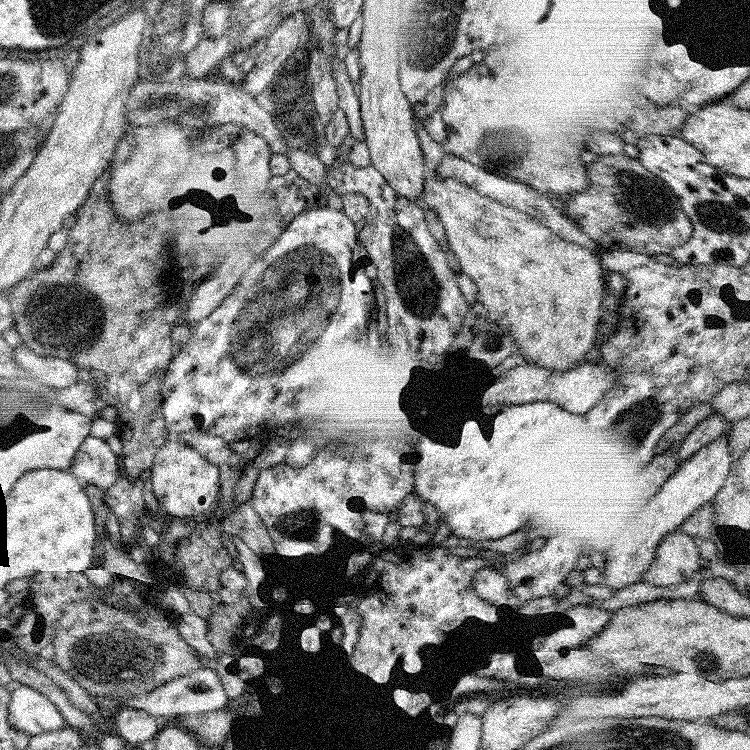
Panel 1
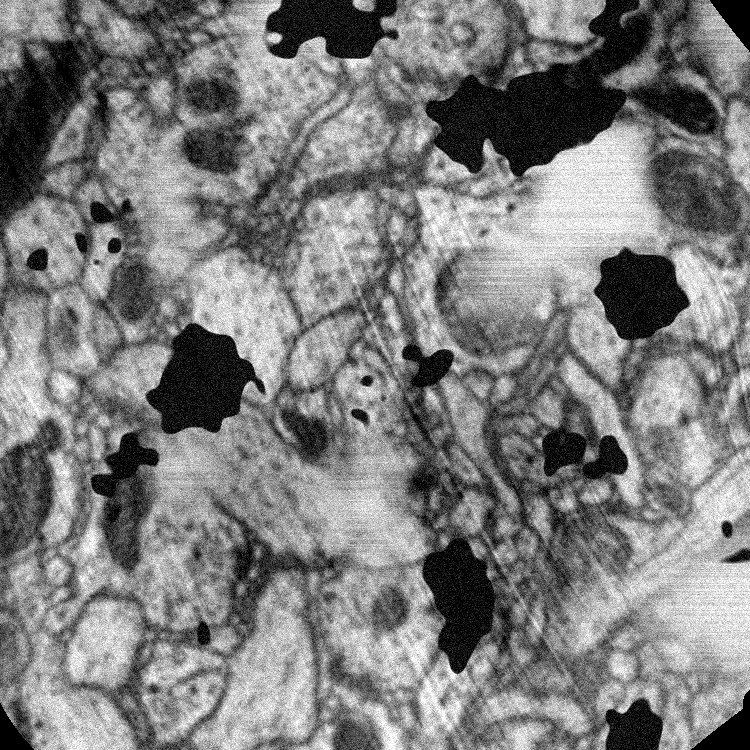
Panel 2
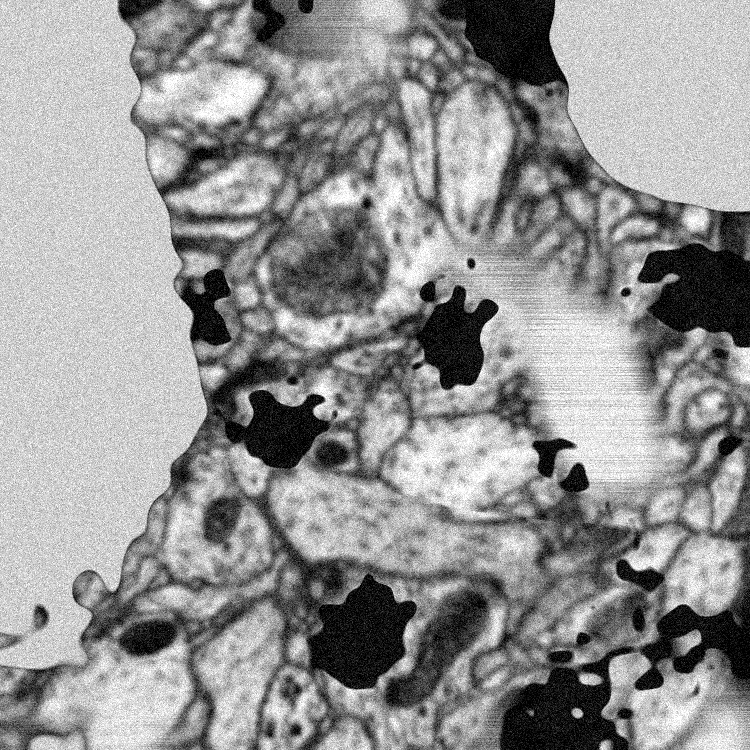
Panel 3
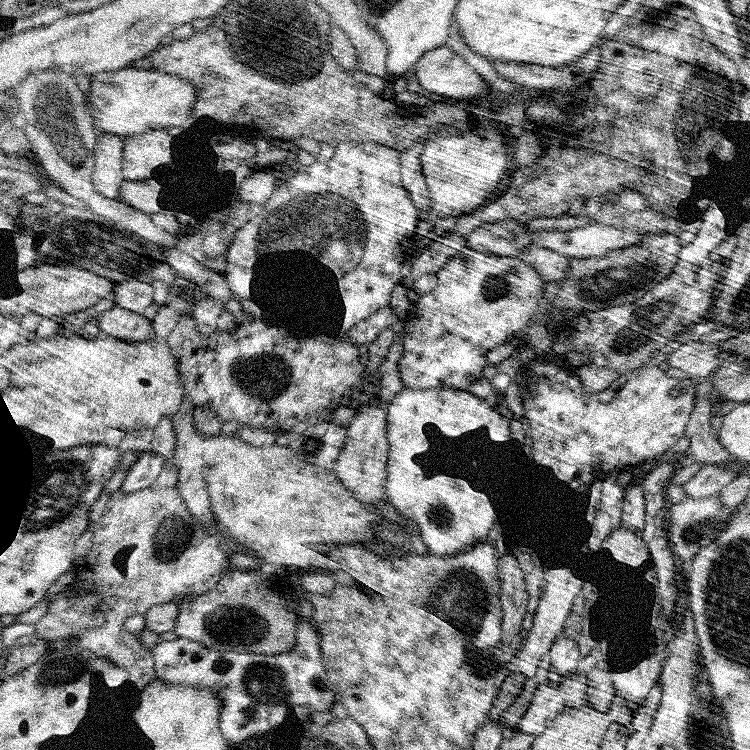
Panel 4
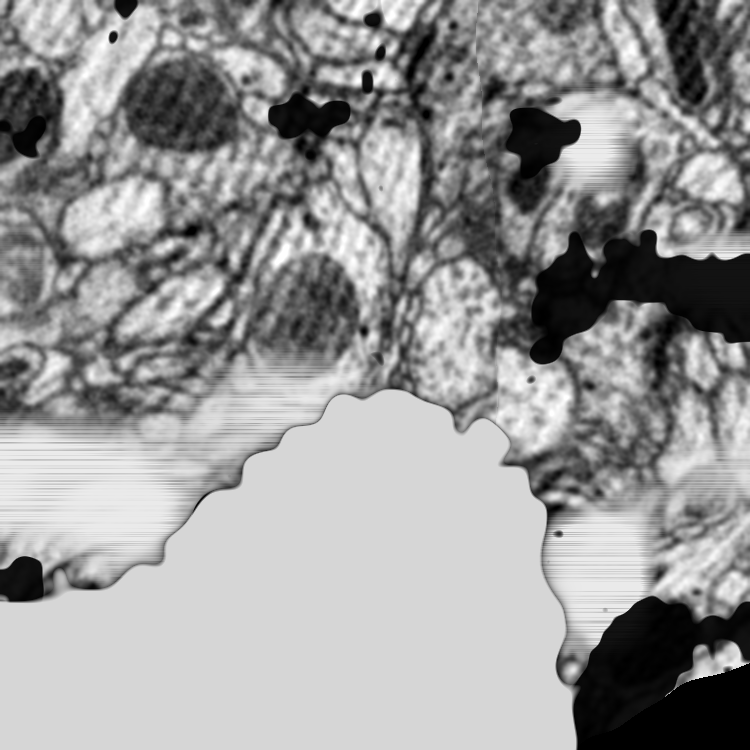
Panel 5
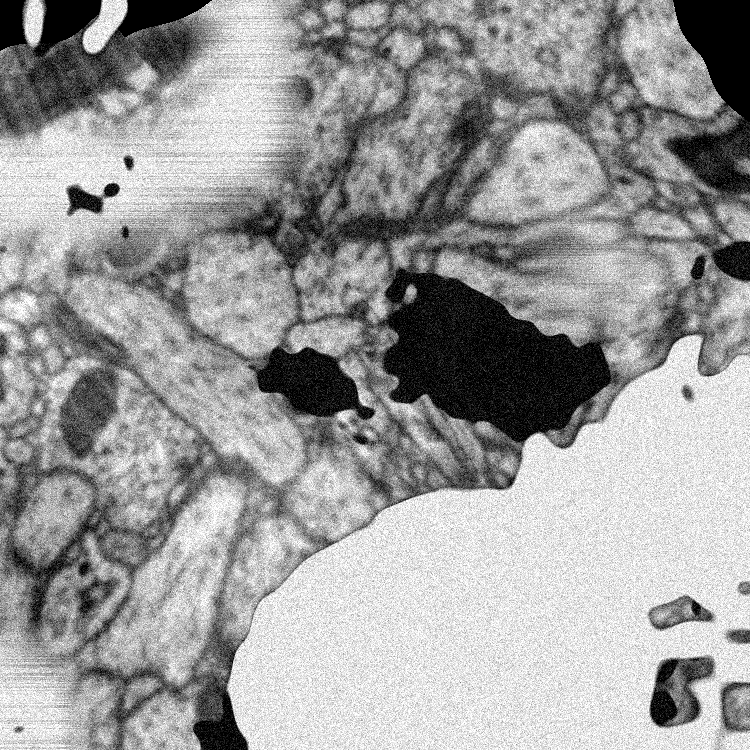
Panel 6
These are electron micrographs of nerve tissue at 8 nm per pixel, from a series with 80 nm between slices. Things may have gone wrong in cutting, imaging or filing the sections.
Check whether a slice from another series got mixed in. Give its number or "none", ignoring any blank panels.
none

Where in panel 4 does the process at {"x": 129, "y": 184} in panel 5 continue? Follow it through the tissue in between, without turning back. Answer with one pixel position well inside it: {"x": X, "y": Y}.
{"x": 129, "y": 102}

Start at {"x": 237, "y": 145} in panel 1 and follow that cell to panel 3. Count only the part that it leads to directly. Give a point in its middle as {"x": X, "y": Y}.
{"x": 243, "y": 189}

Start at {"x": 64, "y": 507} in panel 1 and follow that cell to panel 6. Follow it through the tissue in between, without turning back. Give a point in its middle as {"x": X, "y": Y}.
{"x": 684, "y": 53}

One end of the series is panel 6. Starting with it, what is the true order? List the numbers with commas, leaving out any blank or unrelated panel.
6, 2, 3, 5, 4, 1

